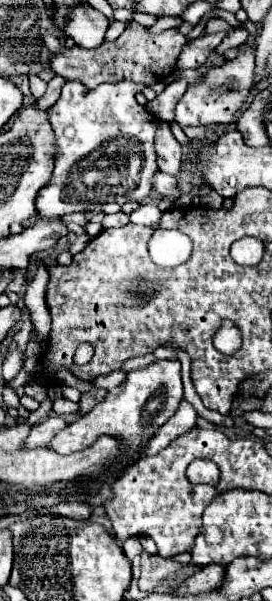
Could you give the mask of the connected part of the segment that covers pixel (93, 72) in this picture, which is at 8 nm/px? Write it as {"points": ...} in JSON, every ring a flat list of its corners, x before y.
{"points":[[131,22,129,28,115,42,105,40,99,48,93,48,93,50,85,50,79,46,61,48,57,54,53,54,49,68,55,74,63,76,65,80,79,80,87,88,95,88,103,82,119,82,119,80,131,80,137,84,151,86,173,72,175,60,185,42,187,38,177,30,149,34,143,26,137,26,135,22]]}

